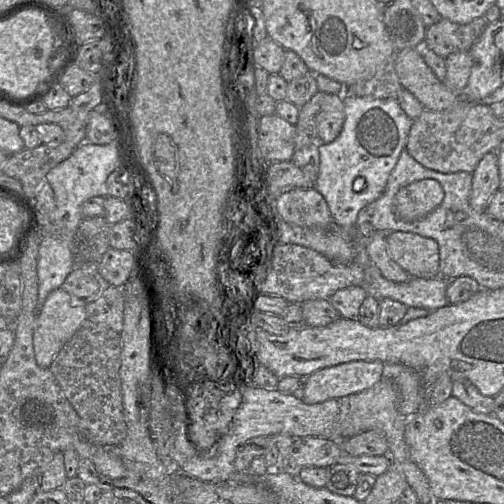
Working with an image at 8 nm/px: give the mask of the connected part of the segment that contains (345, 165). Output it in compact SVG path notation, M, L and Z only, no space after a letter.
M346 96L343 102L344 123L340 134L330 143L319 143L320 164L314 188L324 197L333 221L345 231L354 233L359 211L383 193L389 175L405 148L413 120L402 110L397 99Z

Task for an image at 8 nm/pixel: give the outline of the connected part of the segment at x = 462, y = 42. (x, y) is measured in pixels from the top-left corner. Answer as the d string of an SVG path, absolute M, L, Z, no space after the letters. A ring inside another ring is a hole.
M478 17L467 24L458 24L446 18L427 27L426 42L437 55L447 58L456 52L469 52L488 22Z

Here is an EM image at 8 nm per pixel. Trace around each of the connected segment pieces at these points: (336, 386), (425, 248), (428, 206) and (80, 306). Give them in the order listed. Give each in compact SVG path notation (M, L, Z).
M351 361L325 367L311 374L302 401L312 405L369 389L382 379L384 363Z
M407 231L387 233L389 256L410 277L439 277L439 248L435 240Z
M422 179L402 187L394 197L395 214L403 220L418 220L434 210L443 200L441 184Z
M61 287L49 293L37 313L33 332L33 348L36 363L41 368L49 368L62 346L74 335L87 319L86 304Z

